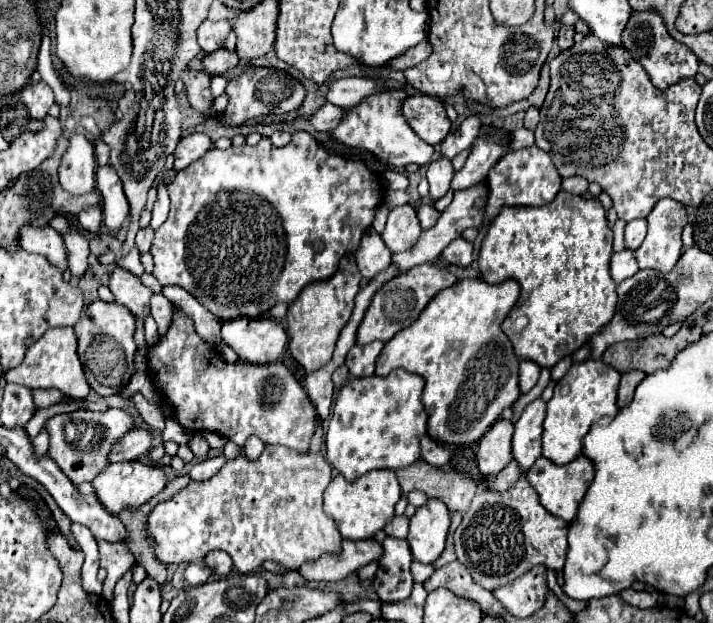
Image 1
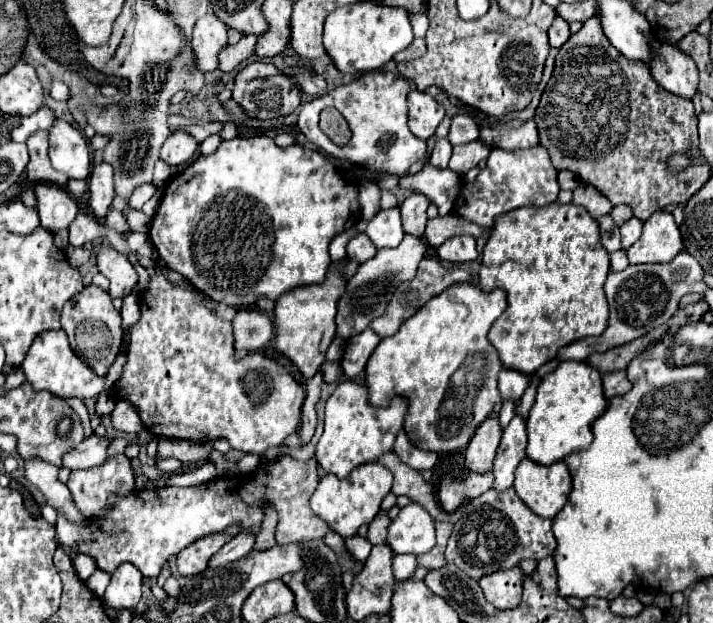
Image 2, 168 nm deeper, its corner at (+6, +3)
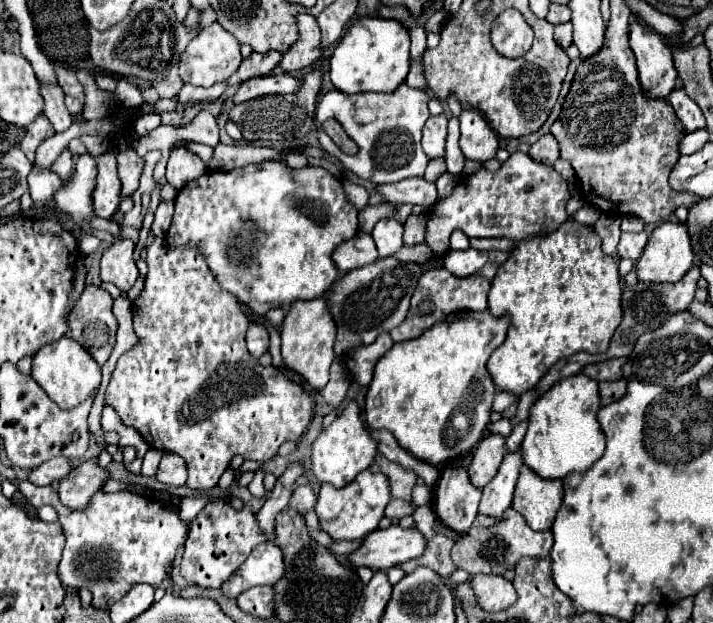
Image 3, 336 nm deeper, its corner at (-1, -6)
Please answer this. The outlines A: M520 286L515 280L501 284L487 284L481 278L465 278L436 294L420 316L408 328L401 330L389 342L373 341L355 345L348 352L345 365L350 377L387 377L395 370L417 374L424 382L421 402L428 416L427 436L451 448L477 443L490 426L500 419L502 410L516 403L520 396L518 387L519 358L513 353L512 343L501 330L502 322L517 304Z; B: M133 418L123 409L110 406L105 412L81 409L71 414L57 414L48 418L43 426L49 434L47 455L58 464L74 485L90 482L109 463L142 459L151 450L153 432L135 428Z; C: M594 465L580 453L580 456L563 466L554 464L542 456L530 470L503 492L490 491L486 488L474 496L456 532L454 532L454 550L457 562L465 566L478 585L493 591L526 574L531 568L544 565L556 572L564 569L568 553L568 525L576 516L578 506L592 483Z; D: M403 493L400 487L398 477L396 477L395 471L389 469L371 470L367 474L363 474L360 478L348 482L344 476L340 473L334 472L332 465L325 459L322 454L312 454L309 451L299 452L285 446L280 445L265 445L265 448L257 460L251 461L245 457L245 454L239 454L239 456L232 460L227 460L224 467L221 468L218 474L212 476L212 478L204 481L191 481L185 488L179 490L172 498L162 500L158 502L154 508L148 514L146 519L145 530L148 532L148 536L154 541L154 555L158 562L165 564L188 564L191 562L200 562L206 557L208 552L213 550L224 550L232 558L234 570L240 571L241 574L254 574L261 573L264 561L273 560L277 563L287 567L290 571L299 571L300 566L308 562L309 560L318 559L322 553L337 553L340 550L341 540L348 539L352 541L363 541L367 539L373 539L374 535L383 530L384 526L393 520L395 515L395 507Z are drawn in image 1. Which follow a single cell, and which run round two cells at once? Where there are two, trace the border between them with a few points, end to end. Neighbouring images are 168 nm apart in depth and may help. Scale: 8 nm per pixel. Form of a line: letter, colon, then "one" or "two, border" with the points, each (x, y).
A: two, border (384, 343), (375, 362), (375, 374)
B: two, border (135, 428), (128, 429), (108, 451), (107, 460), (109, 462)
C: two, border (525, 476), (529, 485), (537, 494), (539, 502), (552, 514), (568, 523)
D: two, border (334, 473), (322, 494), (322, 498), (324, 510), (333, 520), (342, 539)

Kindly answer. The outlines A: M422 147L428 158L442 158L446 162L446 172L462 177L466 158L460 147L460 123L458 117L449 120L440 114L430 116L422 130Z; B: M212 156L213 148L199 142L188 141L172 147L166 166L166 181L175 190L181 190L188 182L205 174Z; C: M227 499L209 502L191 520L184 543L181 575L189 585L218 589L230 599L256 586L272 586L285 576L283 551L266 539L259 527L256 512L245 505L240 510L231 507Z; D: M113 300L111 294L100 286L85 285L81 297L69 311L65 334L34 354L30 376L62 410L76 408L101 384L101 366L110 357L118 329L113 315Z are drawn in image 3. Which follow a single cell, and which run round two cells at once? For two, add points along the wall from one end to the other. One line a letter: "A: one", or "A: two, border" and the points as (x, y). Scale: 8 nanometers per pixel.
A: two, border (448, 120), (445, 138), (444, 156)
B: two, border (183, 144), (189, 151), (197, 154), (206, 163)
C: two, border (267, 540), (258, 544), (248, 554), (244, 561), (221, 585), (221, 588)
D: two, border (64, 335), (72, 337), (101, 365)

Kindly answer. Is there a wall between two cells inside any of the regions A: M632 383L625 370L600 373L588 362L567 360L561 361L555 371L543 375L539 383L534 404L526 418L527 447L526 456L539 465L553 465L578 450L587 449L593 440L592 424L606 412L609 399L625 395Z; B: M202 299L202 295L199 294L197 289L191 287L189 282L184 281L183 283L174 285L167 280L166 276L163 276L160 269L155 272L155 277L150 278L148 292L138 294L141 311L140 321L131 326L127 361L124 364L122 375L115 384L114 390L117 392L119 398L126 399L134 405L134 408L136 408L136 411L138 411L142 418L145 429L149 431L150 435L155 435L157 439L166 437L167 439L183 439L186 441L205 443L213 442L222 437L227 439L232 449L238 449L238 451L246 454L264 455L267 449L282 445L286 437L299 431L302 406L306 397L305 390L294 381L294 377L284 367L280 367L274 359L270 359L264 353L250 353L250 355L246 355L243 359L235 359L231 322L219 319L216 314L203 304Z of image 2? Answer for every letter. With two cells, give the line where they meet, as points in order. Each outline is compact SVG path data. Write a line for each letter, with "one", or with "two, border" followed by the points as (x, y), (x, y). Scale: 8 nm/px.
A: two, border (602, 373), (603, 395), (608, 400)
B: one

